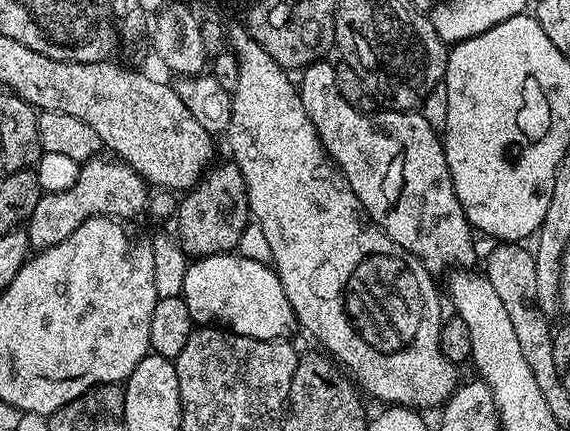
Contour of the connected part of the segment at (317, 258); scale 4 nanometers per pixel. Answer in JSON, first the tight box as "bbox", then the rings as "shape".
{"bbox":[224,24,460,412],"shape":[[[238,24],[238,26],[233,27],[231,25],[229,27],[228,46],[236,56],[240,76],[236,80],[236,88],[232,92],[231,120],[225,128],[224,138],[230,141],[229,157],[243,173],[244,184],[247,186],[249,213],[252,215],[253,221],[264,230],[265,239],[268,240],[271,249],[271,263],[274,271],[278,273],[280,284],[284,284],[284,296],[288,296],[297,325],[301,329],[303,326],[320,345],[327,346],[327,348],[322,348],[329,351],[349,371],[353,381],[363,391],[366,389],[372,397],[379,398],[382,404],[408,406],[419,412],[426,412],[429,406],[441,407],[449,401],[454,391],[459,387],[460,378],[458,378],[459,367],[448,361],[442,355],[442,349],[440,348],[440,332],[442,331],[444,313],[442,314],[442,298],[438,295],[437,284],[434,283],[435,275],[427,270],[424,263],[411,250],[405,250],[403,246],[396,244],[393,238],[386,235],[370,219],[370,215],[360,204],[356,192],[352,192],[348,180],[342,175],[342,169],[334,165],[333,160],[327,155],[326,149],[323,148],[312,120],[308,120],[308,112],[304,112],[304,104],[302,103],[302,97],[298,94],[295,79],[294,82],[290,79],[293,77],[286,69],[280,64],[276,64],[276,60],[272,60],[272,56],[268,56],[264,47],[258,44],[254,37],[247,32],[245,25]]]}

